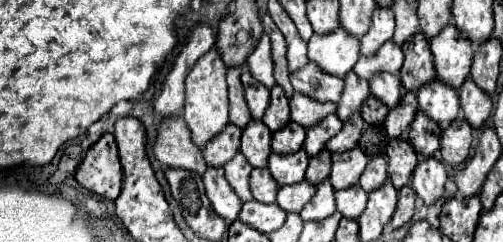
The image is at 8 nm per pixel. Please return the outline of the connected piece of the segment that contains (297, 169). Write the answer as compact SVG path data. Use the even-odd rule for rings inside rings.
M301 150L289 156L277 156L271 154L269 156L269 166L267 170L271 172L271 176L277 180L277 184L295 184L299 180L305 180L305 170L307 170L307 162L309 156Z

